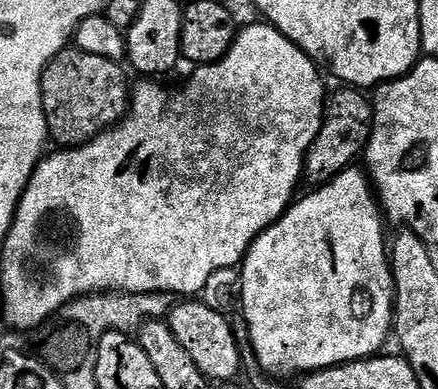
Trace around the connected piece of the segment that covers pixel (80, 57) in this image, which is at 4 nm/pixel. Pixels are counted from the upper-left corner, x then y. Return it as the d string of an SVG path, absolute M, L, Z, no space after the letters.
M64 50L52 58L43 72L43 113L50 139L59 143L56 145L78 148L79 145L94 140L108 128L115 127L127 115L129 84L127 88L127 76L122 67L124 68L122 63L78 50Z

